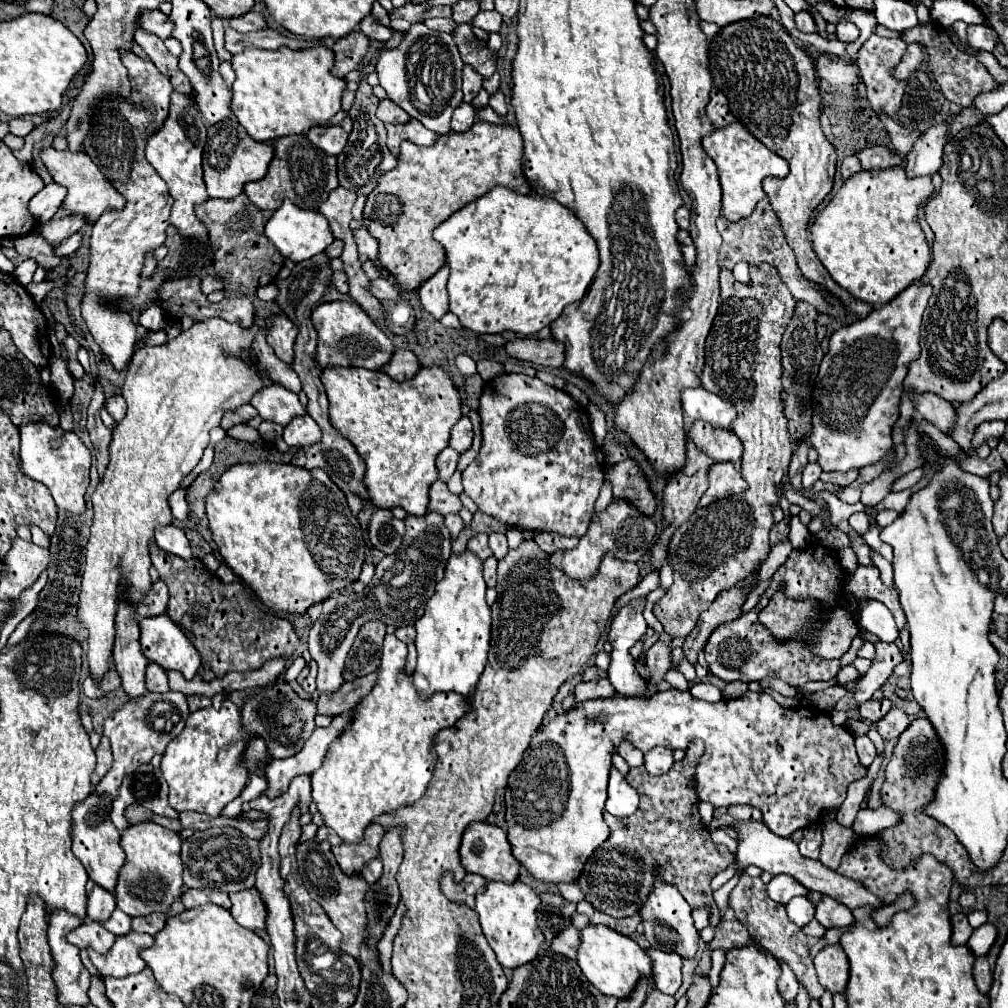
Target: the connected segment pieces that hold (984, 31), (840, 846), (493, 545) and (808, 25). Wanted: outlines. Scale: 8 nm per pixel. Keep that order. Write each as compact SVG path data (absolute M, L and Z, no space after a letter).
M971 24L967 28L967 44L971 48L977 48L977 50L987 50L991 52L997 44L997 32L987 26L987 24Z
M829 820L823 824L823 846L819 860L829 866L837 868L845 852L853 846L853 830L837 824L835 820Z
M489 534L489 548L493 550L493 556L501 560L507 554L507 538L505 534Z
M797 12L795 14L795 24L801 32L817 32L817 24L809 12Z

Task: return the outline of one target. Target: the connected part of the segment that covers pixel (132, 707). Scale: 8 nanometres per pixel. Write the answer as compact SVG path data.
M147 692L143 698L139 698L139 700L135 700L135 702L127 702L125 706L121 706L113 716L109 716L107 720L105 720L105 736L111 740L111 750L113 750L113 768L105 774L105 778L97 784L97 794L105 794L105 796L109 796L109 800L113 802L113 798L117 798L117 790L119 790L119 786L121 786L121 780L125 778L125 774L129 774L129 772L133 772L133 770L137 770L137 766L141 766L141 764L149 764L151 762L151 758L155 756L155 754L163 754L165 752L165 748L167 748L167 744L173 740L173 738L177 738L177 734L181 734L181 730L183 730L183 726L185 726L185 722L187 722L187 718L189 718L189 706L187 706L187 700L185 700L185 696L181 694L181 692L165 692L165 694L151 694L151 692Z

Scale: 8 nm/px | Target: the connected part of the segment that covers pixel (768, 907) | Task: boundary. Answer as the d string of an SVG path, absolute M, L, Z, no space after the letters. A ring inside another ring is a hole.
M741 874L739 884L729 894L729 908L735 912L737 920L749 930L749 934L765 950L769 950L777 960L785 960L793 968L799 984L803 984L807 988L811 998L821 998L823 990L815 976L815 966L813 966L813 958L809 954L809 944L807 944L807 936L805 936L803 928L797 930L797 926L793 926L793 922L789 922L785 906L777 906L777 902L773 902L767 896L767 886L763 884L761 878L751 878L747 874Z

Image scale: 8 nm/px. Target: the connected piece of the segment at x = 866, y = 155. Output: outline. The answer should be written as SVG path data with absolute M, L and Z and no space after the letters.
M873 146L867 150L857 152L863 170L885 170L885 168L895 168L895 166L903 166L903 160L891 152L889 148L883 146Z

